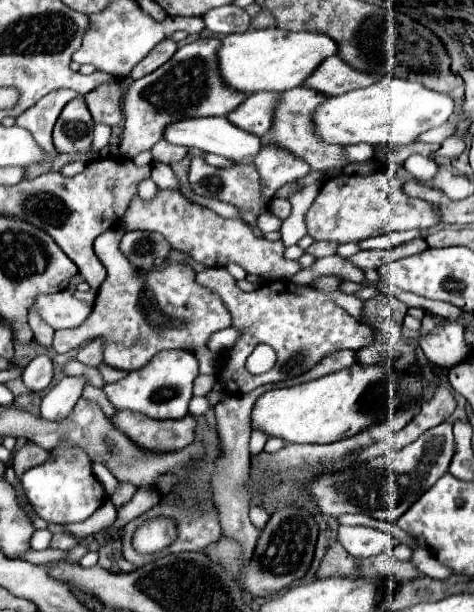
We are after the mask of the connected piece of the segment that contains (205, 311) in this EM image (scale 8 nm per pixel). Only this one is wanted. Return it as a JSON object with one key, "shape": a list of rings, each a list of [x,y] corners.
{"shape":[[[112,228],[106,230],[104,234],[100,234],[94,242],[94,252],[98,256],[98,260],[104,264],[106,268],[106,280],[102,282],[98,296],[96,296],[96,304],[92,314],[74,330],[58,330],[54,334],[52,347],[61,354],[67,353],[72,349],[78,348],[85,341],[95,338],[104,338],[106,340],[106,348],[104,348],[104,364],[116,370],[136,370],[146,366],[158,352],[162,350],[170,350],[170,348],[192,348],[196,358],[200,360],[200,374],[216,374],[220,368],[220,358],[218,354],[210,352],[206,342],[210,338],[212,332],[228,328],[230,326],[230,316],[228,310],[224,308],[224,304],[220,304],[220,300],[216,300],[216,296],[212,296],[212,292],[208,292],[206,288],[200,288],[194,280],[194,270],[186,264],[170,264],[162,270],[152,270],[152,272],[144,272],[144,274],[136,274],[136,270],[128,264],[128,260],[122,256],[118,244],[122,240],[122,228]]]}

